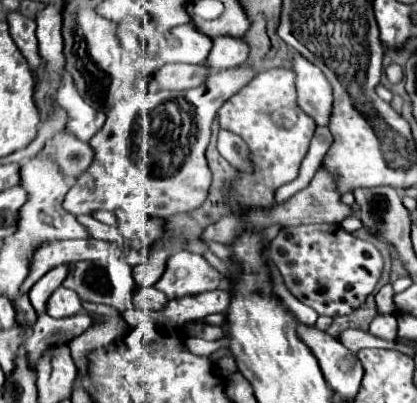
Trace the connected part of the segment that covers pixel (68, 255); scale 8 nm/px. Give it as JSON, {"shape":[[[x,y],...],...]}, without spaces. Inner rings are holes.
{"shape":[[[69,239],[69,241],[49,241],[37,247],[29,259],[29,275],[21,283],[19,291],[29,293],[31,285],[39,281],[47,271],[61,263],[73,261],[95,261],[107,255],[107,245],[97,239]]]}

